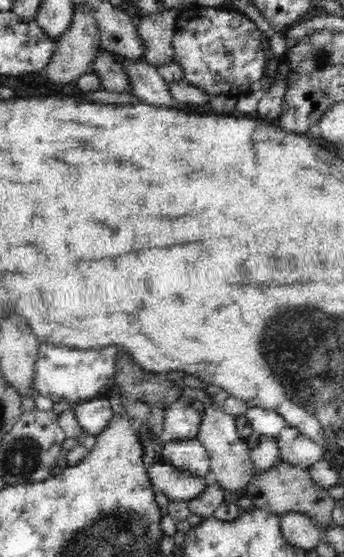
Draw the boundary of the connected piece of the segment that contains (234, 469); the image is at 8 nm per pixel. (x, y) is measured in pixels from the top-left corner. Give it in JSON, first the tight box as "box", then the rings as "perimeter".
{"box":[197,402,255,492],"perimeter":[[[212,402],[206,406],[202,422],[199,423],[197,438],[204,445],[210,459],[210,470],[205,476],[207,484],[217,484],[225,492],[240,492],[247,488],[255,475],[251,448],[237,432],[236,416],[222,410],[222,403]]]}

